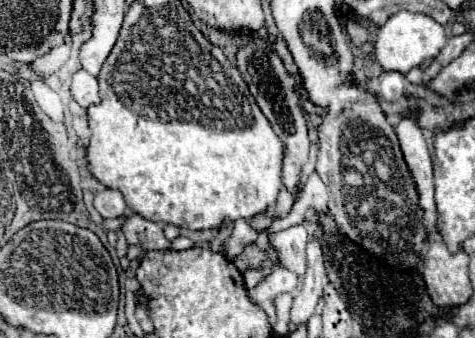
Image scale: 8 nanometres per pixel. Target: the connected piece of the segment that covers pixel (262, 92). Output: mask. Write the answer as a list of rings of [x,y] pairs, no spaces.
[[[237,30],[237,32],[233,32],[233,36],[235,36],[235,40],[243,42],[237,46],[237,68],[243,76],[243,80],[247,82],[253,98],[257,100],[261,112],[273,124],[273,130],[277,132],[277,136],[285,142],[287,154],[283,160],[283,184],[295,196],[297,192],[301,192],[299,174],[301,174],[301,168],[307,162],[307,154],[309,154],[307,114],[301,108],[299,92],[295,88],[295,78],[287,72],[283,60],[273,52],[271,42],[267,38],[259,38],[251,30]]]

